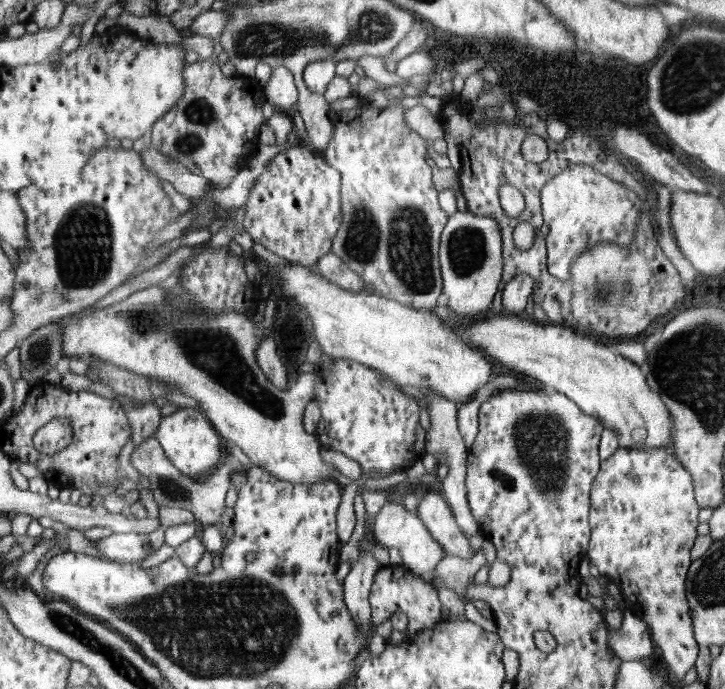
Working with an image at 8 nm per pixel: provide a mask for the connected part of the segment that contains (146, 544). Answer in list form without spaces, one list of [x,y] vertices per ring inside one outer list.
[[[163,527],[152,533],[115,531],[108,538],[94,541],[95,547],[110,560],[134,564],[156,552],[165,542]]]

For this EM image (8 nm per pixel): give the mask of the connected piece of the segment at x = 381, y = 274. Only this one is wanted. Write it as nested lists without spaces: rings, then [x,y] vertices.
[[[361,99],[361,102],[352,110],[338,110],[331,113],[333,135],[331,142],[320,152],[322,158],[325,159],[331,167],[338,169],[342,173],[341,182],[341,203],[342,203],[342,220],[341,228],[338,229],[337,236],[333,238],[333,248],[331,252],[340,258],[348,267],[350,267],[364,282],[368,284],[368,289],[375,294],[382,295],[389,299],[394,299],[416,310],[420,308],[434,308],[436,300],[439,300],[440,292],[442,292],[442,275],[440,264],[440,246],[441,234],[444,232],[450,215],[438,206],[438,189],[432,182],[432,168],[426,164],[426,140],[417,132],[414,132],[406,123],[406,108],[398,108],[397,106],[387,106],[386,108],[374,108]]]

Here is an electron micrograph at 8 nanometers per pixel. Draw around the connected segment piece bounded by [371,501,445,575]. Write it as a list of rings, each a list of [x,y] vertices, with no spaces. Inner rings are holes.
[[[397,501],[387,502],[382,509],[380,509],[373,522],[371,539],[374,543],[378,543],[383,547],[397,548],[401,565],[406,566],[406,568],[415,575],[432,571],[445,557],[441,543],[430,535],[428,528],[422,523],[417,513],[412,514],[412,512],[408,512],[406,506]]]

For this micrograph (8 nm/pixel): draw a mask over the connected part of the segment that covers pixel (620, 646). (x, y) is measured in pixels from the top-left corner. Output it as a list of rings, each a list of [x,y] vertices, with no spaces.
[[[624,612],[620,629],[609,627],[608,646],[623,661],[650,661],[656,653],[647,624],[634,612]]]

